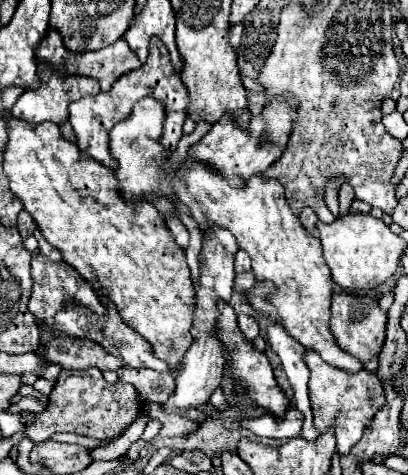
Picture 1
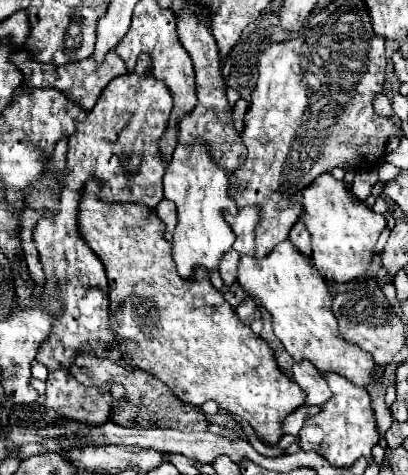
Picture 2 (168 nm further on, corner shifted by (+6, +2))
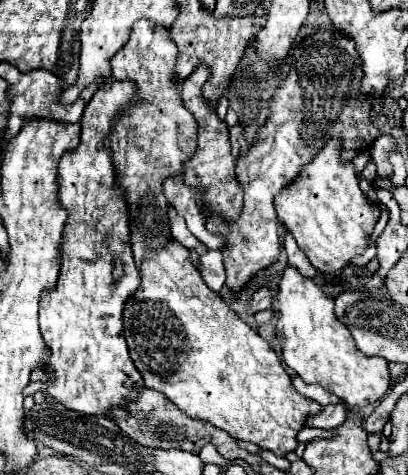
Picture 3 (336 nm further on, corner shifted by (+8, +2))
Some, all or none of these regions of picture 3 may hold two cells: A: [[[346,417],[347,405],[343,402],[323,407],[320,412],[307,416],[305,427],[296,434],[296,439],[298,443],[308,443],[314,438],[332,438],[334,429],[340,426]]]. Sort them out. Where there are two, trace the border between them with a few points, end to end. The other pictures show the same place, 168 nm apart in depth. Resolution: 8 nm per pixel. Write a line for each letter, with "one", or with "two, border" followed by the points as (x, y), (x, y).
A: two, border (305, 426), (319, 427), (333, 429)

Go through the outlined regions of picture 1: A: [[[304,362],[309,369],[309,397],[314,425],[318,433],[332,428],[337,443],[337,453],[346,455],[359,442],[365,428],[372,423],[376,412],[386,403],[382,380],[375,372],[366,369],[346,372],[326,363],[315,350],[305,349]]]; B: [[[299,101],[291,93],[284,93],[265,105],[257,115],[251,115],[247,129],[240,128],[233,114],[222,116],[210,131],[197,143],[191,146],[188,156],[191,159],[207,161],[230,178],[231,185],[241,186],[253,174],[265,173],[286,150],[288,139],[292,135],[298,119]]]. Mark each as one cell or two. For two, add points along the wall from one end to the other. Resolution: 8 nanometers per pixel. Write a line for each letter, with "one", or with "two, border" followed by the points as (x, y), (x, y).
A: one
B: one

